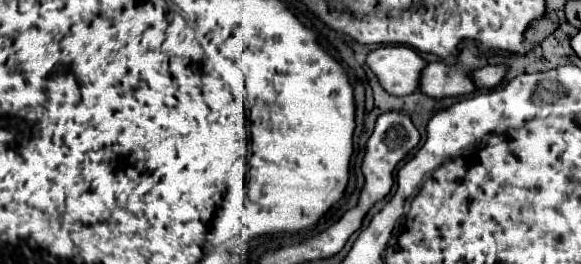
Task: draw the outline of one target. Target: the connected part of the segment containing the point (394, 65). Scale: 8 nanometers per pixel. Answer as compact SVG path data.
M386 45L386 47L378 47L374 51L370 51L366 55L366 65L372 69L372 73L376 75L378 83L382 85L382 89L394 97L402 97L402 95L410 95L418 89L418 79L420 79L420 71L424 69L424 61L422 57L406 47L406 45Z

